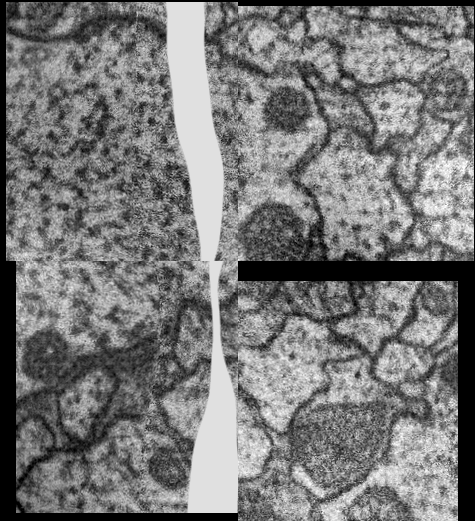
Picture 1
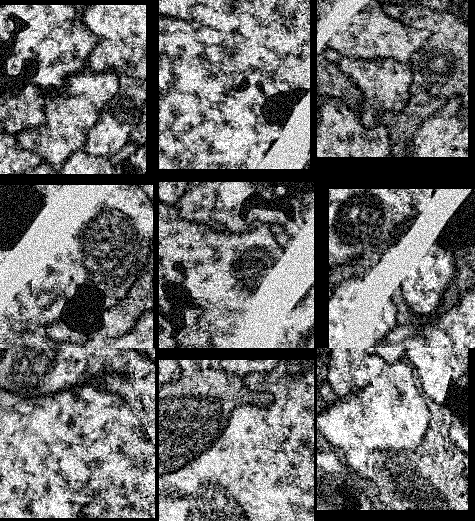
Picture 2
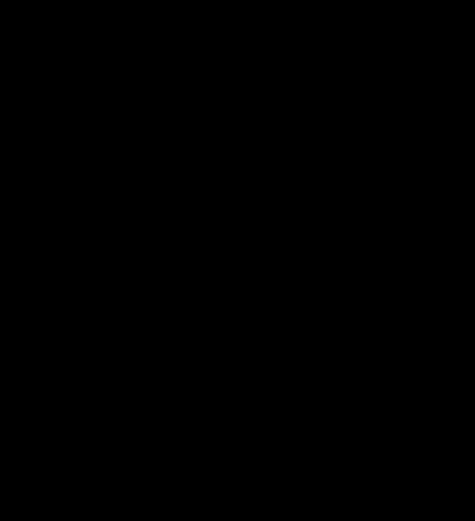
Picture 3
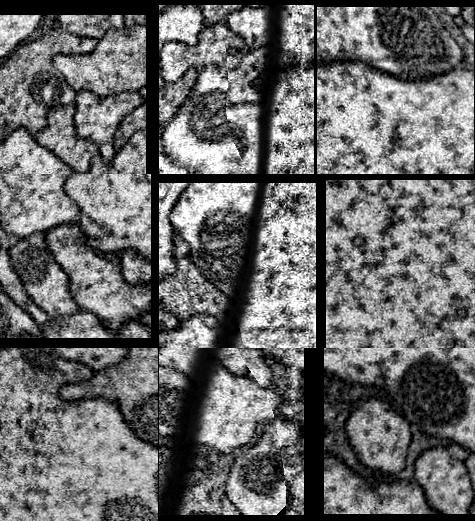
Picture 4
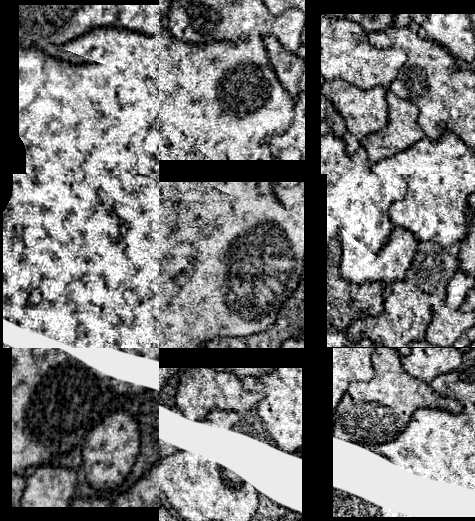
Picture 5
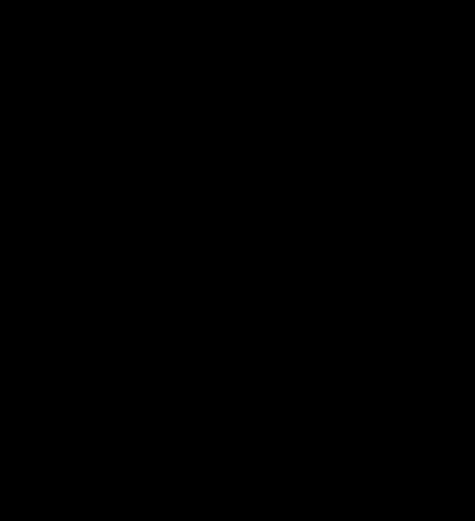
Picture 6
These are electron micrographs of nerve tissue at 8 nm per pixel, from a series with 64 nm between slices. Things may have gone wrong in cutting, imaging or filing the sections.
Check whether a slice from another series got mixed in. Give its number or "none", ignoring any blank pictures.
none

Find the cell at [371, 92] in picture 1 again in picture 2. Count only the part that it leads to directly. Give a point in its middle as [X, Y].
[386, 82]

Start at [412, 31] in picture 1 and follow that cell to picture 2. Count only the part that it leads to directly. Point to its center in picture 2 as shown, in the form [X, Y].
[454, 64]

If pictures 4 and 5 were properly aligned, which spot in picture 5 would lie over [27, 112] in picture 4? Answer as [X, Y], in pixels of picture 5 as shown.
[433, 107]

